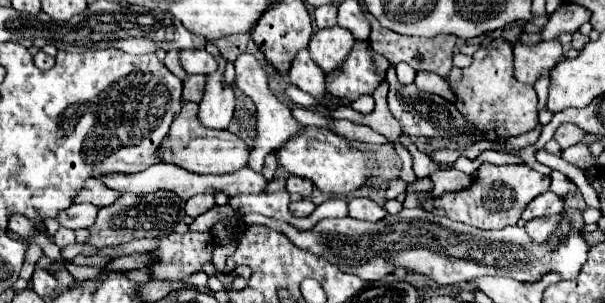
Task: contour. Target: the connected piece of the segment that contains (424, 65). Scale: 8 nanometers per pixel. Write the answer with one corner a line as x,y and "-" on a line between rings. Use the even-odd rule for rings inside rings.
366,16
366,18
370,22
370,26
372,26
372,34
370,34
372,48
378,54
382,54
390,64
406,62
418,72
434,72
434,74
442,76
444,80
448,80
448,74
453,68
452,57
457,40
456,36
438,35
434,36
434,38
412,38
412,36
402,36
402,34
396,34
392,30
382,28
380,22
376,22
372,16

